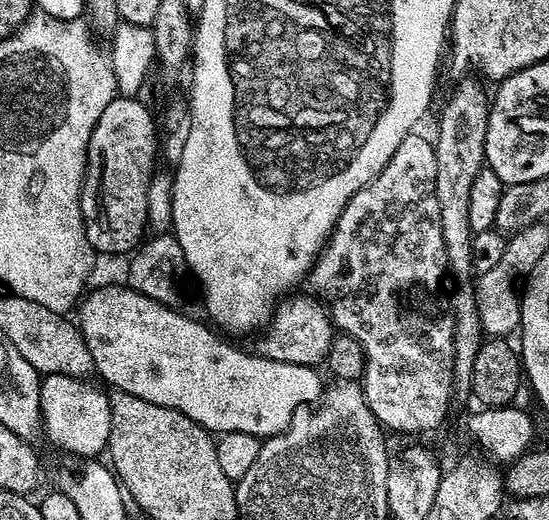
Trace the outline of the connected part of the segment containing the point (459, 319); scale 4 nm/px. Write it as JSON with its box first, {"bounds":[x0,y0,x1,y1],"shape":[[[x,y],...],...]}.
{"bounds":[434,78,490,401],"shape":[[[460,78],[455,81],[456,89],[448,96],[444,109],[440,112],[440,125],[436,128],[434,143],[438,158],[438,210],[442,214],[442,236],[446,242],[448,270],[456,275],[456,292],[451,293],[452,313],[454,314],[454,378],[452,394],[457,401],[472,396],[472,379],[474,378],[474,358],[478,358],[480,345],[486,337],[482,330],[482,322],[478,318],[478,302],[476,301],[476,285],[470,258],[473,230],[470,226],[470,189],[474,186],[474,178],[485,167],[484,147],[486,146],[486,126],[488,125],[488,109],[490,92],[476,78]]]}

